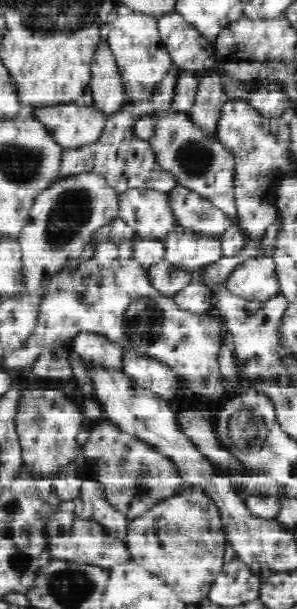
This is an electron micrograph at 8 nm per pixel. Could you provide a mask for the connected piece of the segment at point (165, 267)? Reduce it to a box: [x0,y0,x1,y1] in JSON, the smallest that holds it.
[149,260,194,294]

